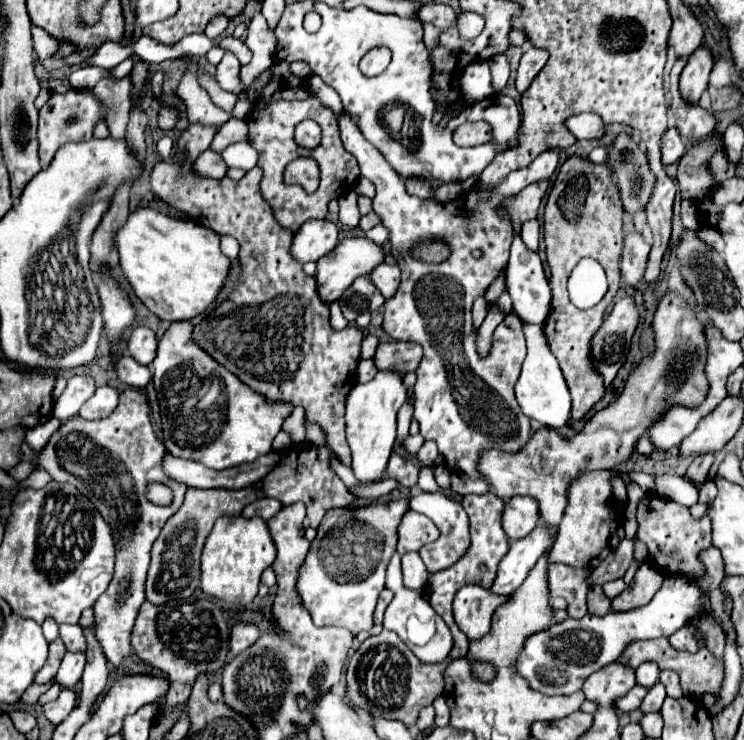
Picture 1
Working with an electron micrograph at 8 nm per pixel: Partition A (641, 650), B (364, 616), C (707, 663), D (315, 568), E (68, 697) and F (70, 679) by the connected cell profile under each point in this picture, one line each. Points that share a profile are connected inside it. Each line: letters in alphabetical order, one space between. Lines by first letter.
A C
B D
E
F

